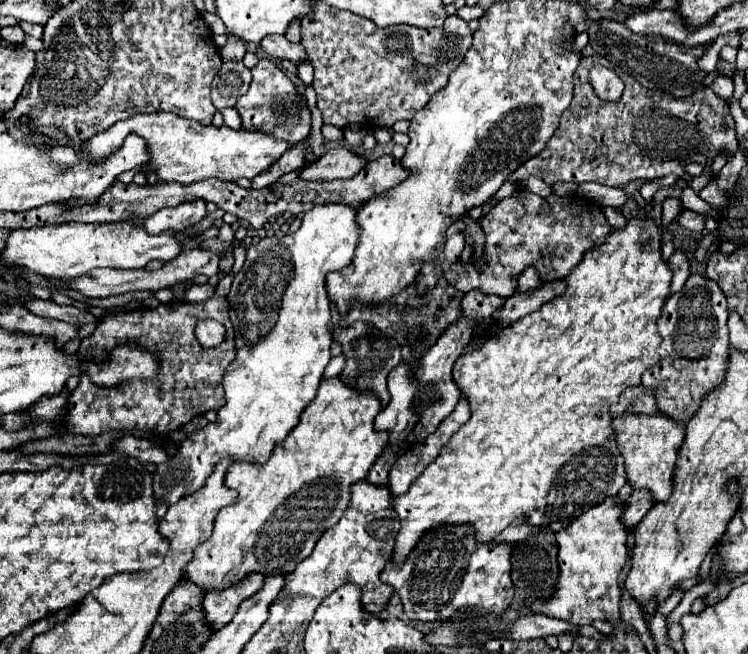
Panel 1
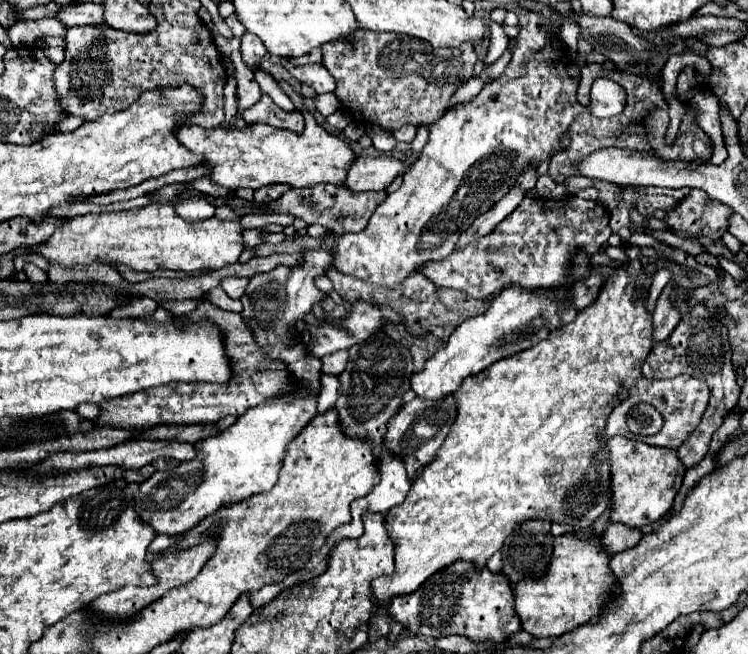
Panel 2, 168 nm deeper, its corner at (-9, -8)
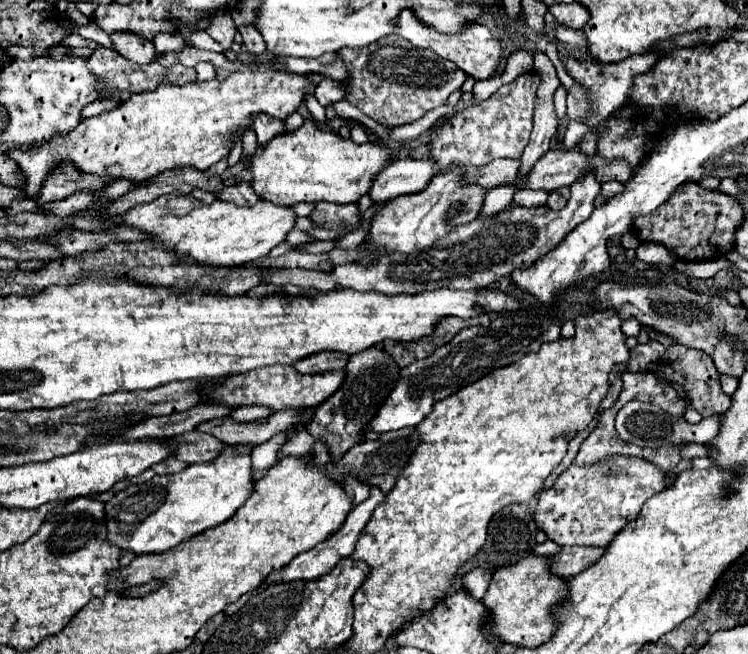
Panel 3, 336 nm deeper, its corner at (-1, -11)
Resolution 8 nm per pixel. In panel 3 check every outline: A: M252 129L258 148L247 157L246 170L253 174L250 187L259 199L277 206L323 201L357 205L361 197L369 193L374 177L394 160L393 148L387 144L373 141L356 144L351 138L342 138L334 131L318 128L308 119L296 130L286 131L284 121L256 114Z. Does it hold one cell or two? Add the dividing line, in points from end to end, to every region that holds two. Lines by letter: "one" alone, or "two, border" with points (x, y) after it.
A: two, border (285, 131), (271, 139), (258, 145)

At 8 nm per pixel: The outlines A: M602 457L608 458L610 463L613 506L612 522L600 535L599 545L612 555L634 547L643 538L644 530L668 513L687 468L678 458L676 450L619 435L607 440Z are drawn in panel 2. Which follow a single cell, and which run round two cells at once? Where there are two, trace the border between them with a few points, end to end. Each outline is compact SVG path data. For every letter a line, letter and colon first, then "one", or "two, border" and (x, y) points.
A: two, border (612, 522), (618, 521), (643, 530)

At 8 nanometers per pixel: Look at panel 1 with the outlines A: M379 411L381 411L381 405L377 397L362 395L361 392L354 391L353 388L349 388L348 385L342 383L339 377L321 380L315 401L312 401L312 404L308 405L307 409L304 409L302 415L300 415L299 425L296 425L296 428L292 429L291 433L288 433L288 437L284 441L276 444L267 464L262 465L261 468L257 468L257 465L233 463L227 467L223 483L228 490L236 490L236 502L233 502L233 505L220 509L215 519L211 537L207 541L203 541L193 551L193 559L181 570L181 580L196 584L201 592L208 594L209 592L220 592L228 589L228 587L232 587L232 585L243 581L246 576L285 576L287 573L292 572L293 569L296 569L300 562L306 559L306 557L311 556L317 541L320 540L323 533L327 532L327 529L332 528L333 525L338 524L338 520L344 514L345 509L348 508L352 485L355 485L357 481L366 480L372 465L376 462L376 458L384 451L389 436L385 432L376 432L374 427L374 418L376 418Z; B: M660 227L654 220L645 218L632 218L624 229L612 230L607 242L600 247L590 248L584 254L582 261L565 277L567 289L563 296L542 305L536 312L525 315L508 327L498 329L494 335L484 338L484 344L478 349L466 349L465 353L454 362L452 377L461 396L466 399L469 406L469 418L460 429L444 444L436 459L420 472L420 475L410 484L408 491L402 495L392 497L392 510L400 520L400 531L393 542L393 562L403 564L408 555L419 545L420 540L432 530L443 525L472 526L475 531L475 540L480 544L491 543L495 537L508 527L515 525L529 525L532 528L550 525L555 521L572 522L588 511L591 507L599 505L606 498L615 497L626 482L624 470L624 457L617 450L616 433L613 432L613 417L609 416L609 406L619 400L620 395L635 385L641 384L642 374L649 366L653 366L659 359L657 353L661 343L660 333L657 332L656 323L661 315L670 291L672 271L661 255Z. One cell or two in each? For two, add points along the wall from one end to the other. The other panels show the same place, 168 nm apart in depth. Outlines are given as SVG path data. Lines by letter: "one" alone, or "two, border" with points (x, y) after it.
A: one
B: one

